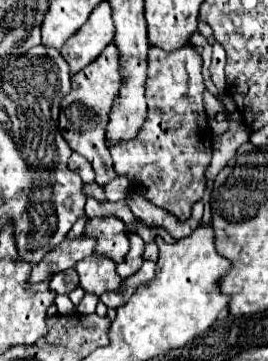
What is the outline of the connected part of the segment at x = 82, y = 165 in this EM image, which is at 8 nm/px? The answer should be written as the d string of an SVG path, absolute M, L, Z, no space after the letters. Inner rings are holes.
M71 154L71 158L69 158L69 168L73 170L73 172L77 172L81 178L83 178L83 182L93 182L95 180L95 174L93 174L93 168L91 168L91 164L83 158L83 156L79 156L79 154Z

